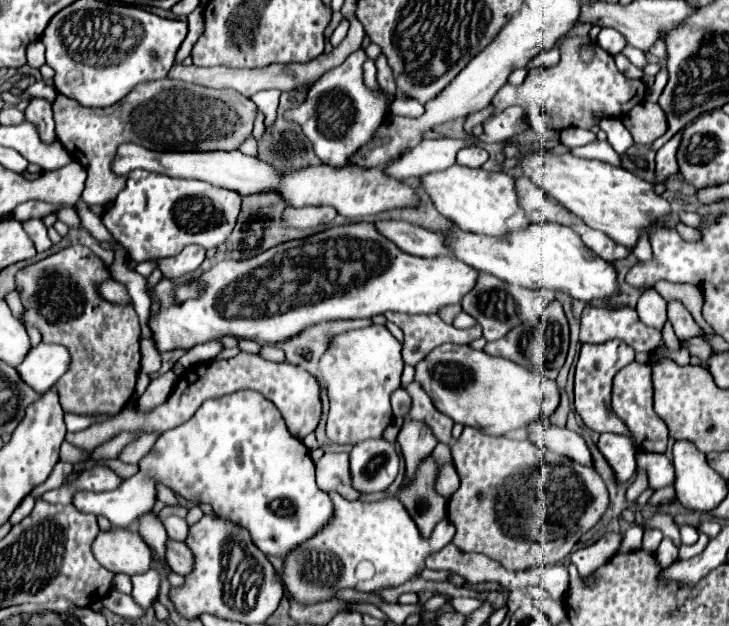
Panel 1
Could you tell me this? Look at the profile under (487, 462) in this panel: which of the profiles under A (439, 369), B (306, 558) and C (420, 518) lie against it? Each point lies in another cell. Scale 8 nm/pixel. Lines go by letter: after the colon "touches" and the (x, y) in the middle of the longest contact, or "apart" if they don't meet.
A: touches (432, 403)
B: touches (455, 529)
C: touches (446, 508)

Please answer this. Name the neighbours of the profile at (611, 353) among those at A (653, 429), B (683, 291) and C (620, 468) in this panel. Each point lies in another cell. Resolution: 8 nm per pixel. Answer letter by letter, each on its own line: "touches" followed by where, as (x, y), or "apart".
A: touches (612, 409)
B: apart
C: touches (621, 435)

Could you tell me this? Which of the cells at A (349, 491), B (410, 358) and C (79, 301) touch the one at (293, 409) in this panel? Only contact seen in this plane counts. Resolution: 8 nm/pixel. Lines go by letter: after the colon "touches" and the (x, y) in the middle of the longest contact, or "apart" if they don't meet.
A: apart
B: apart
C: touches (117, 412)

